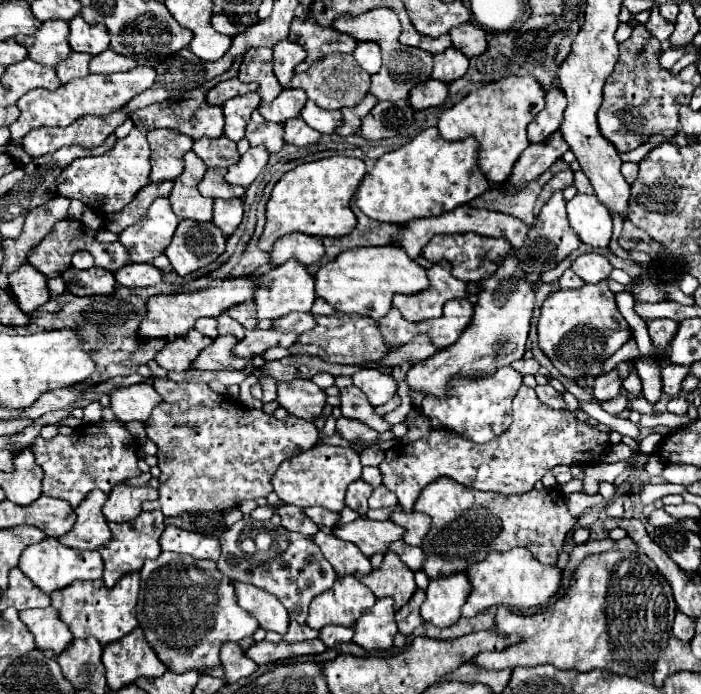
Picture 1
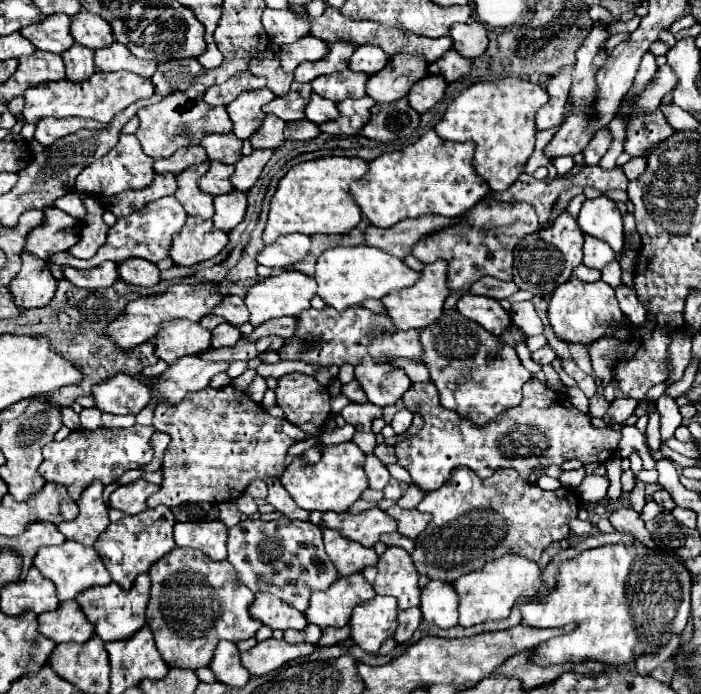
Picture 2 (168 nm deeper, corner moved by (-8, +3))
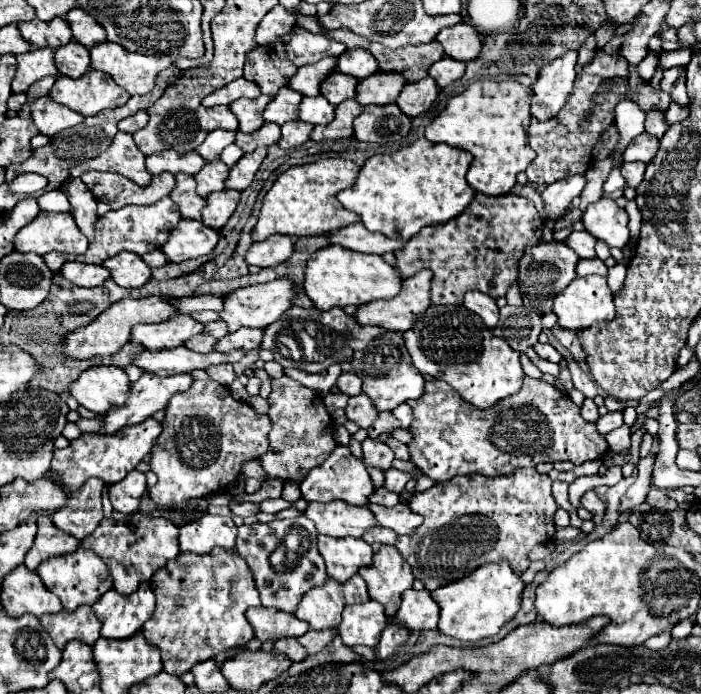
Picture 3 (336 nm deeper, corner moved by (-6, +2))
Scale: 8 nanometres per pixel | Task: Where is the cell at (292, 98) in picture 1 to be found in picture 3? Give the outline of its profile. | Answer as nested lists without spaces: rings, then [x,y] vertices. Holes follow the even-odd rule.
[[[289,86],[281,88],[279,94],[273,98],[273,102],[269,102],[269,106],[263,112],[265,122],[275,122],[275,124],[285,124],[289,120],[297,120],[297,108],[301,102],[301,94],[297,94],[295,90],[289,90]]]

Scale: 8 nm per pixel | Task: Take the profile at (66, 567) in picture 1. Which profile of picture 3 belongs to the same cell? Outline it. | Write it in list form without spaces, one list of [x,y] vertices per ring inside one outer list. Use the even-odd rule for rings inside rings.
[[[79,546],[77,552],[73,552],[73,554],[53,556],[49,560],[45,560],[37,568],[37,574],[41,576],[43,584],[53,594],[59,596],[65,610],[77,610],[77,606],[85,606],[85,604],[93,606],[107,590],[113,588],[113,580],[111,580],[107,566],[101,562],[101,558],[97,558],[97,554],[93,554],[91,550],[85,550],[83,546]]]

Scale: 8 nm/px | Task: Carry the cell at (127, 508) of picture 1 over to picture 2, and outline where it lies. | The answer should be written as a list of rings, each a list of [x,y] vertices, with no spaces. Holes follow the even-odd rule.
[[[139,479],[135,483],[117,487],[109,497],[109,505],[113,509],[127,513],[127,515],[137,515],[143,509],[147,509],[147,503],[145,503],[147,497],[157,493],[157,491],[159,491],[159,485],[153,485],[145,479]]]

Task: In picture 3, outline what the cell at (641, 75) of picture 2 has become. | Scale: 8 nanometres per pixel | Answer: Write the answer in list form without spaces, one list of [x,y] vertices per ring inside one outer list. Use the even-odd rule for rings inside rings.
[[[571,176],[571,178],[565,178],[561,182],[549,184],[541,194],[549,220],[563,218],[571,210],[573,202],[581,194],[583,186],[585,186],[583,176]]]

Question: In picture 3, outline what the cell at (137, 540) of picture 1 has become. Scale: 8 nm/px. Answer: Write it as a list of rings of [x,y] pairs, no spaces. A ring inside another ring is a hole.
[[[143,514],[133,516],[133,528],[119,522],[119,520],[103,520],[89,538],[81,542],[87,550],[93,550],[109,568],[113,578],[113,588],[129,596],[133,594],[141,582],[149,580],[151,574],[155,574],[161,566],[165,566],[169,560],[177,558],[179,554],[179,528],[173,526],[165,518],[149,518]]]

